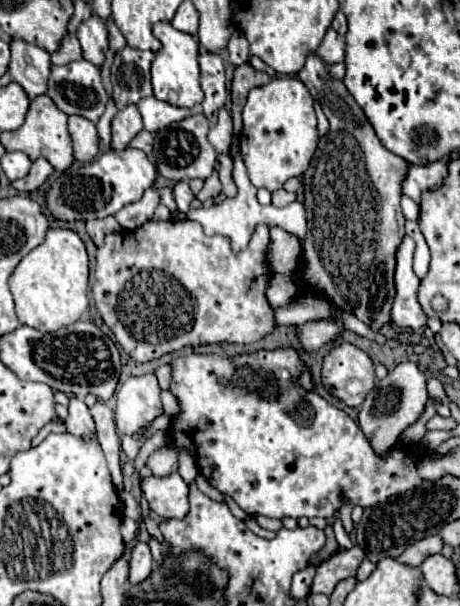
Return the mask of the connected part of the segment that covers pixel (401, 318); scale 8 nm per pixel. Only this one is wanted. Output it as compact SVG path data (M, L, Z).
M406 236L403 238L396 258L396 300L392 306L392 322L398 324L400 328L412 328L420 330L426 326L428 316L420 308L418 302L418 288L420 288L420 278L412 270L412 260L414 260L414 250L416 242Z

